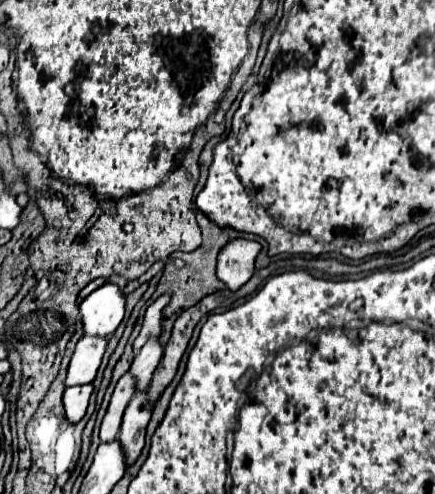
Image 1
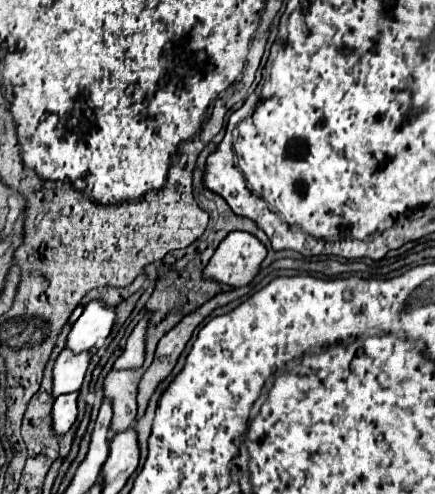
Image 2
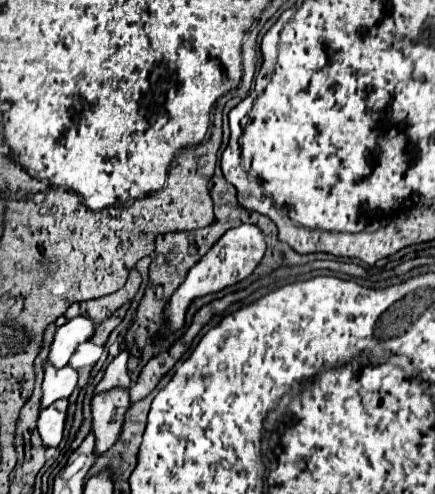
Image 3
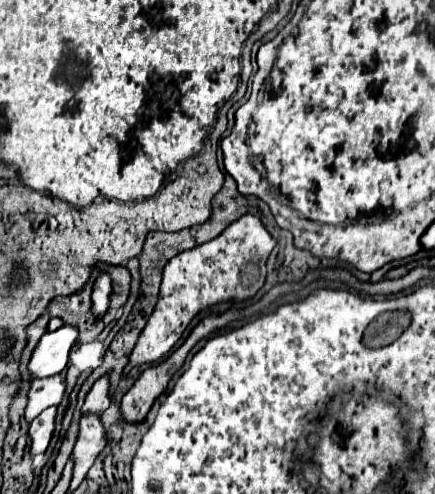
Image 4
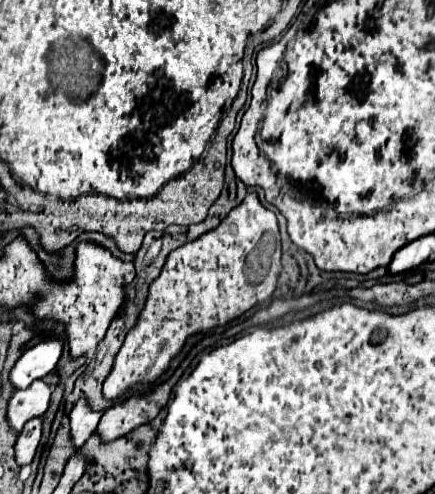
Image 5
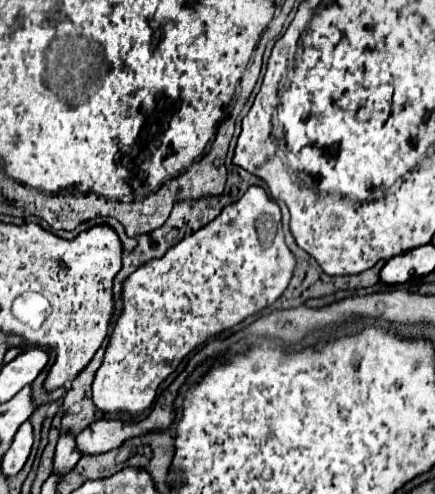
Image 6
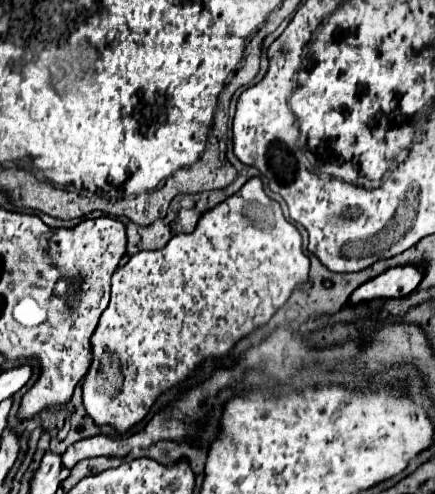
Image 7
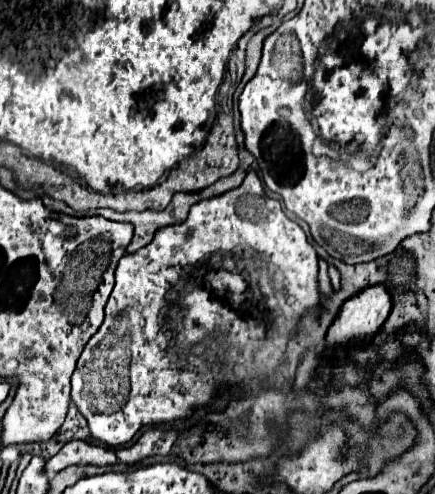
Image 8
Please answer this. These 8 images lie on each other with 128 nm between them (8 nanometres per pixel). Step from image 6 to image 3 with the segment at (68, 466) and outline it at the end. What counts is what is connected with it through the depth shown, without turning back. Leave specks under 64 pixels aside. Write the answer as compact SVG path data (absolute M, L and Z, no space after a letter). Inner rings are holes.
M120 352L106 368L104 378L98 382L94 392L108 392L108 388L130 388L130 376L126 372L126 362L128 362L128 352Z

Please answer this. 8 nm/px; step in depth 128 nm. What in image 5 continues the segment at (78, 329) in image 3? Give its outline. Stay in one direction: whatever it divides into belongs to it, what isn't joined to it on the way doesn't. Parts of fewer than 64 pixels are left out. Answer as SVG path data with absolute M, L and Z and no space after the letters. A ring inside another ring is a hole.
M44 340L36 346L28 348L10 372L10 384L14 390L28 388L38 378L50 374L62 356L62 342L60 340Z

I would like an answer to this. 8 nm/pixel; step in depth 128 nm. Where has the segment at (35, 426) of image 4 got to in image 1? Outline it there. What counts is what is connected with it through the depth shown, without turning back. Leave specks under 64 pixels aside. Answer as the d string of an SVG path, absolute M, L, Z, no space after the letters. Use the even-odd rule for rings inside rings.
M92 384L86 386L72 386L64 390L64 410L66 410L66 420L70 424L80 422L80 418L86 414L88 408L88 398L92 394Z

